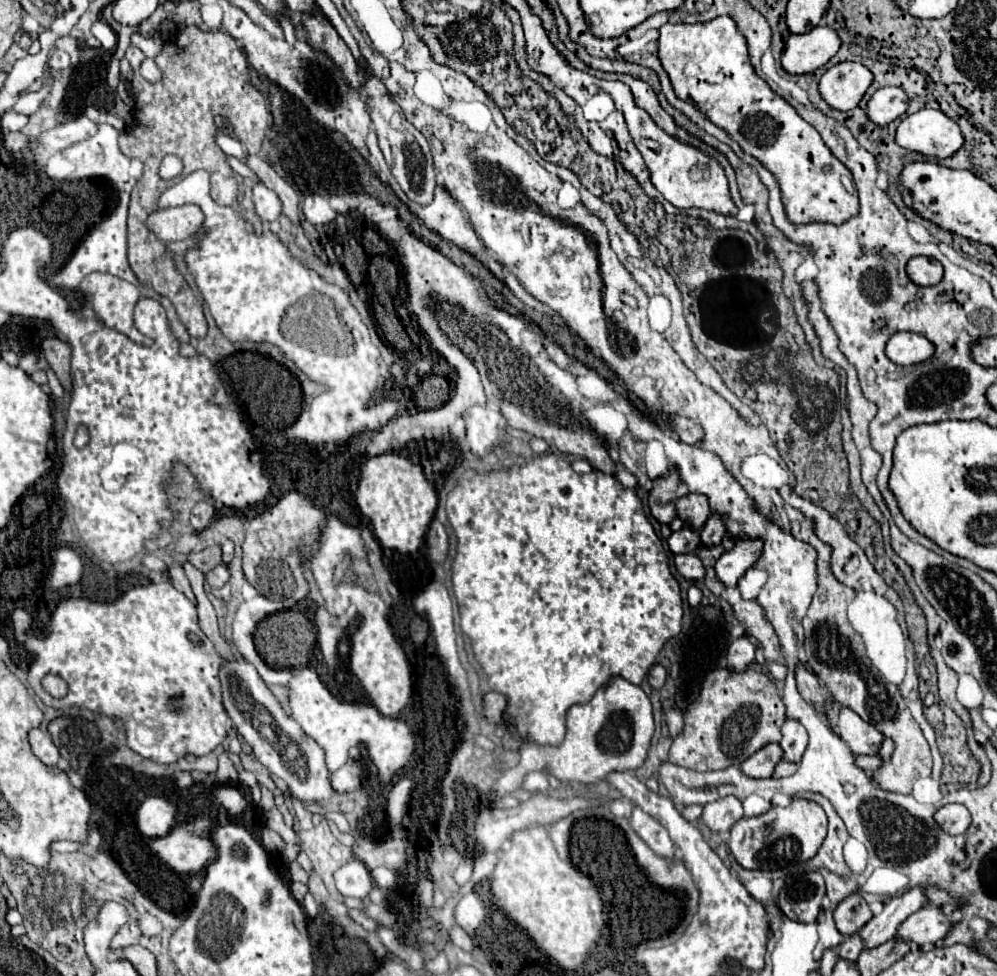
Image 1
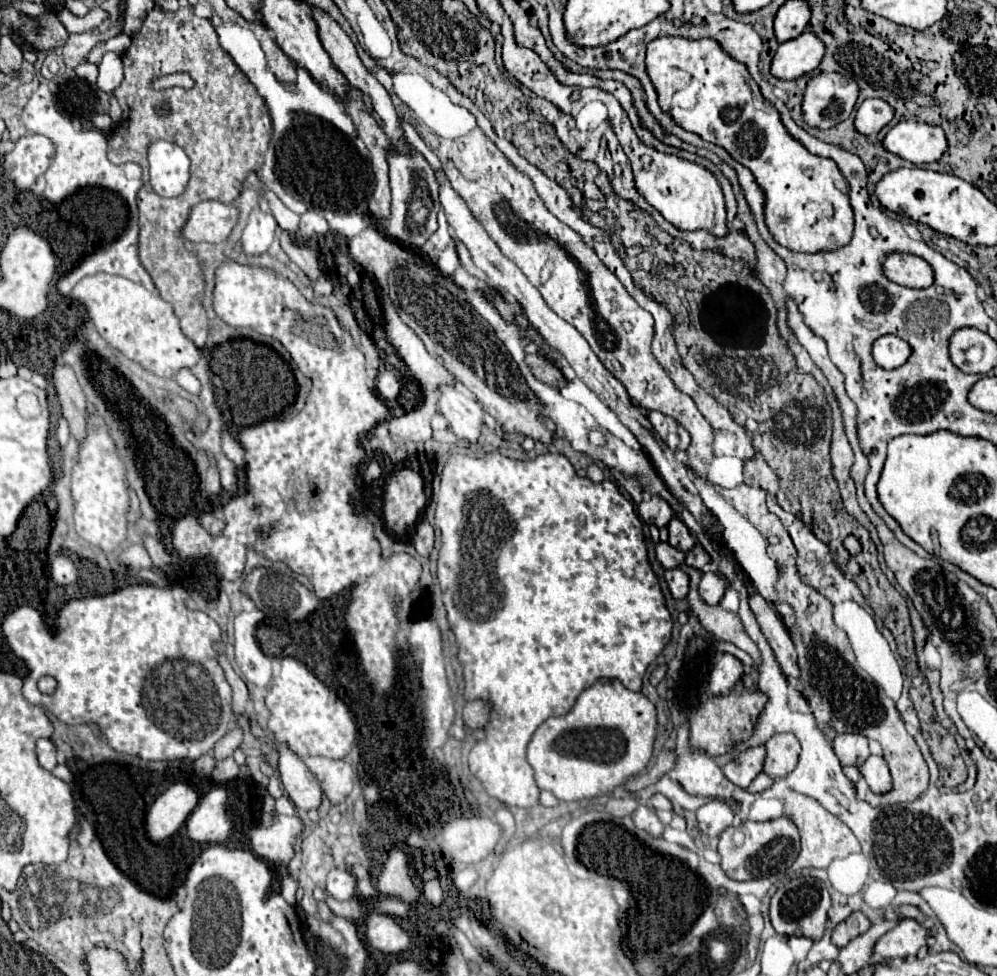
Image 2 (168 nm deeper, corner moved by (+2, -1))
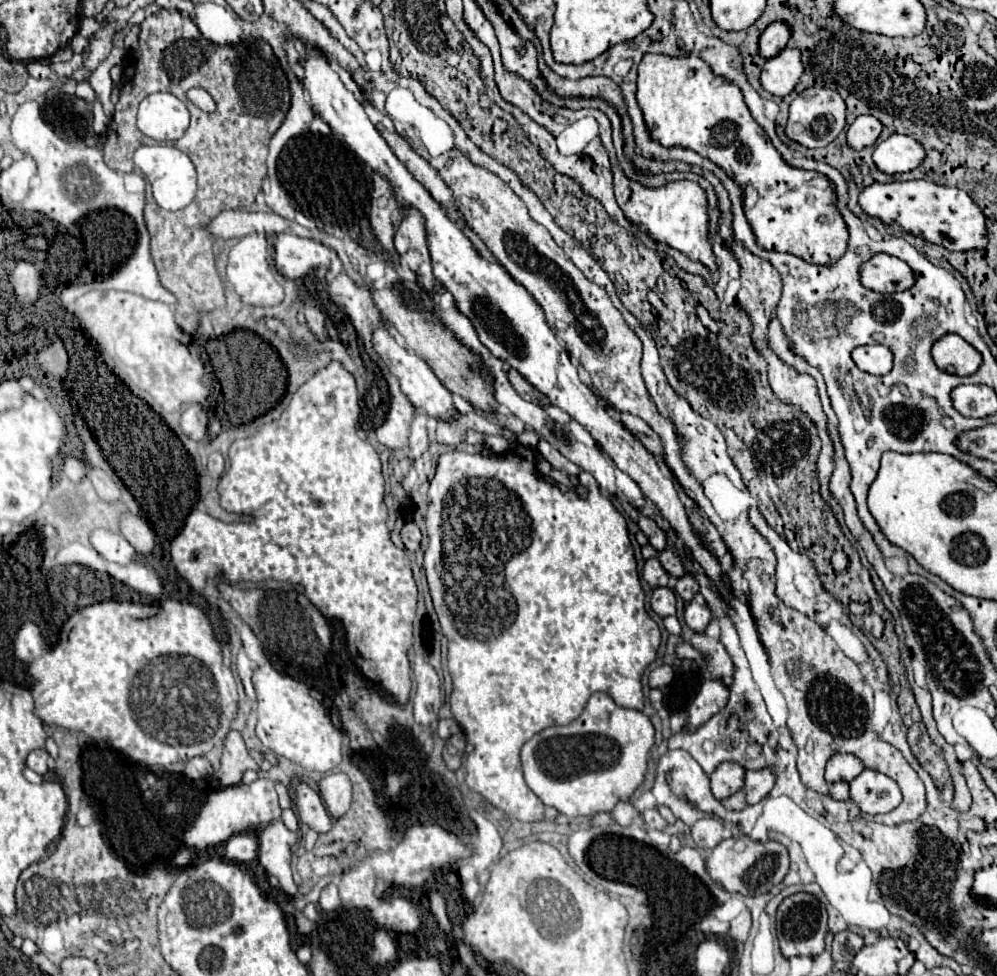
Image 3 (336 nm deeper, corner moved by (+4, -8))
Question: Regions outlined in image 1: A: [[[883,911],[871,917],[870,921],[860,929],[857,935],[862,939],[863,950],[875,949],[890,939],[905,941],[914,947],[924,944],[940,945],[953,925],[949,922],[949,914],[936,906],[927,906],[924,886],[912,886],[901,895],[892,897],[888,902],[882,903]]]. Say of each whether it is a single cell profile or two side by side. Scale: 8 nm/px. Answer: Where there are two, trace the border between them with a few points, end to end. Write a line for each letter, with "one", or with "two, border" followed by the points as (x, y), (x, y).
A: two, border (926, 906), (924, 905), (912, 912), (897, 927), (893, 937)

